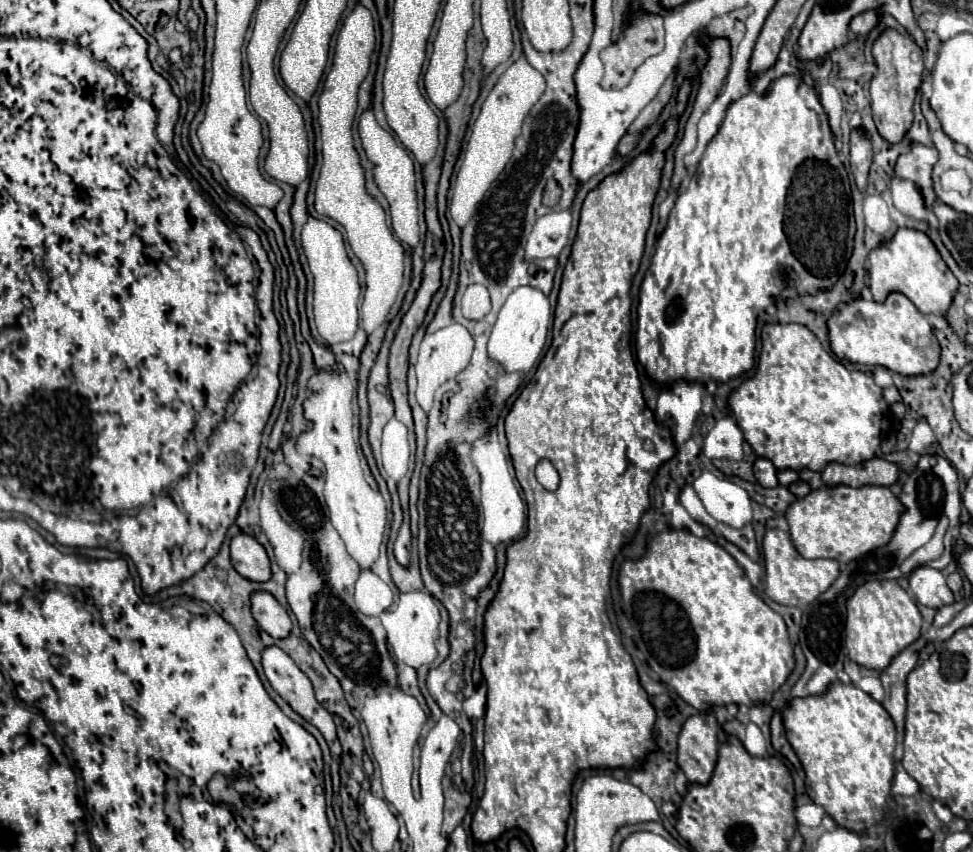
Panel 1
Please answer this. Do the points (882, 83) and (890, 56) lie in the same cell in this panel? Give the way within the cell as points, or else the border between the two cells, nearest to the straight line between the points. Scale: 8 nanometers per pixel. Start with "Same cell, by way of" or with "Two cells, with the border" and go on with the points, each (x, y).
Same cell, by way of (882, 69)

